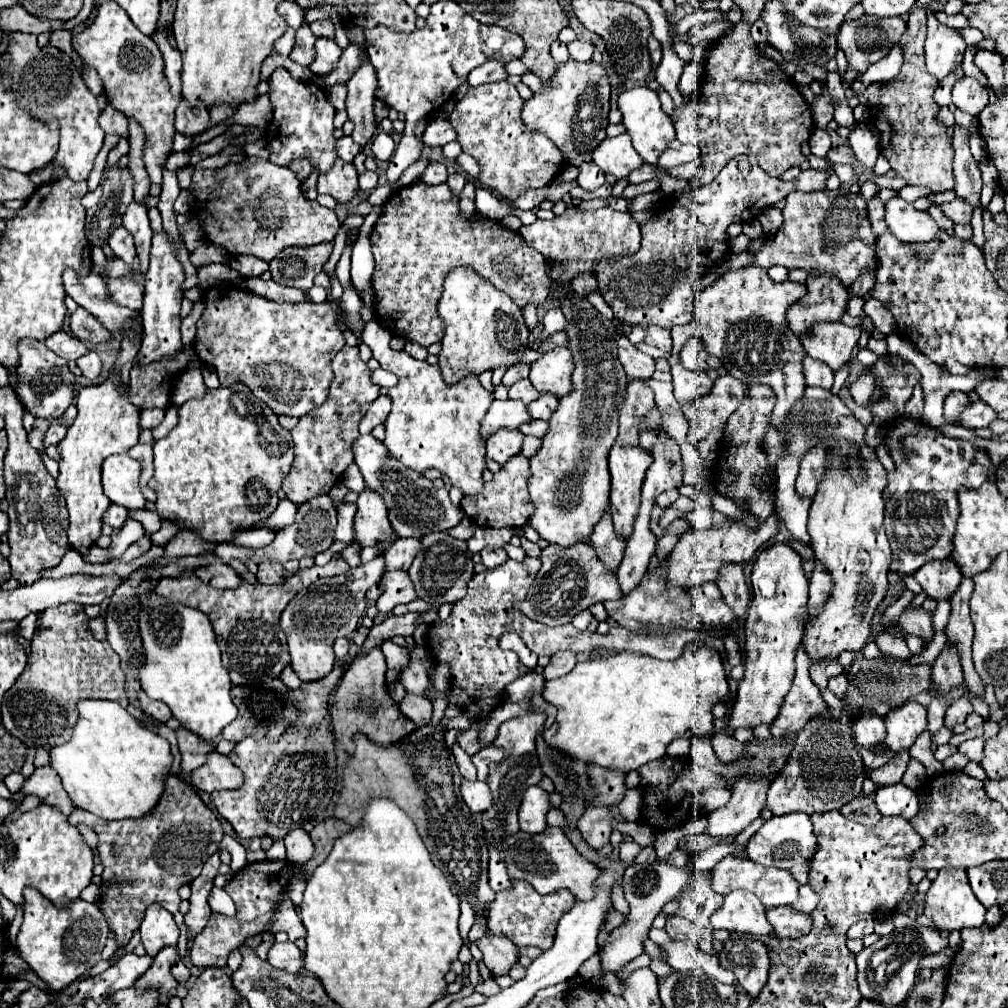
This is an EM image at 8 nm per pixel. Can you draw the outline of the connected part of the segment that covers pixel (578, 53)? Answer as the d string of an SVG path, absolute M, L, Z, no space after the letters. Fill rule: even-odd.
M571 41L567 43L569 47L569 55L575 59L575 61L589 61L591 59L591 53L593 53L593 45L585 43L585 41Z

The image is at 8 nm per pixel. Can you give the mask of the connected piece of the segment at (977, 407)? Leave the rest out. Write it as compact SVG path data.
M973 401L959 413L953 425L965 427L965 429L977 429L977 427L989 427L995 419L997 419L997 413L989 409L989 405L985 405L983 401Z

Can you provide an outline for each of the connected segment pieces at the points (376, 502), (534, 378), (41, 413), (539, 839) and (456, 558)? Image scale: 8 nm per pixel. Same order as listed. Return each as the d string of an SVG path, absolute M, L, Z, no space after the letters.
M365 487L359 493L359 499L355 505L357 505L357 513L355 513L357 541L361 547L375 545L391 531L385 503L381 501L379 493L373 493L373 489Z
M555 347L531 363L529 379L539 393L553 393L563 397L571 391L573 359L567 347Z
M21 339L17 343L19 351L19 365L17 365L17 377L19 383L15 387L15 393L19 401L23 403L25 411L33 417L61 417L63 411L73 403L73 383L75 375L69 371L67 361L61 361L53 351L45 349L43 341L33 339Z
M545 827L545 831L537 835L519 831L513 837L503 837L497 841L497 849L505 861L509 877L529 881L539 893L545 895L559 889L569 889L579 901L593 899L593 883L601 869L577 853L561 827Z
M447 531L441 533L431 533L423 537L423 549L421 549L421 557L423 561L417 563L415 559L415 567L409 567L409 577L413 579L415 591L417 595L429 603L429 605L443 605L443 603L455 603L459 599L463 599L465 591L467 591L467 583L473 577L473 555L467 549L465 541L453 539Z

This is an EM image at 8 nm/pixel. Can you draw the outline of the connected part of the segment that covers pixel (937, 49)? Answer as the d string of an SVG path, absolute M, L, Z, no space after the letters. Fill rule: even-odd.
M927 9L927 41L925 41L925 57L927 71L937 77L937 81L945 79L953 65L961 63L963 53L967 49L965 39L959 29L947 27L937 21L935 9Z

